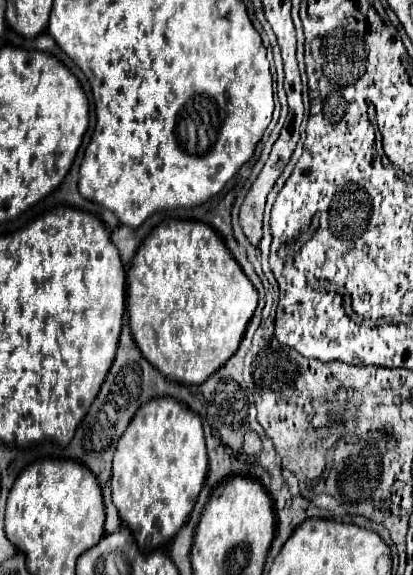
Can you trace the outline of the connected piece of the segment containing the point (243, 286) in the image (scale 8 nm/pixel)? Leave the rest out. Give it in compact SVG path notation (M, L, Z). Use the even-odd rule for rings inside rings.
M166 219L140 245L128 269L128 317L142 355L170 381L200 385L238 349L248 321L258 305L258 293L236 263L216 229L202 221Z

